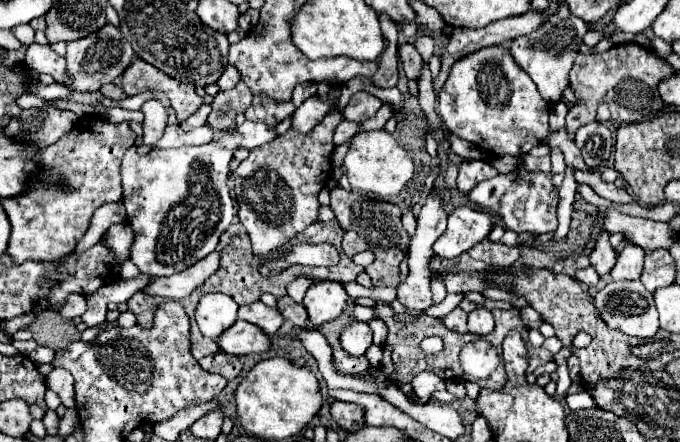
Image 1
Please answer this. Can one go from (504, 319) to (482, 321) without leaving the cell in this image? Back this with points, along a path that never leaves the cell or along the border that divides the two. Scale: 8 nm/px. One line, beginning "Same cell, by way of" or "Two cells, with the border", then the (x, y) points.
Two cells, with the border (483, 338), (490, 334), (490, 332), (492, 332), (494, 329), (495, 320), (492, 312)

